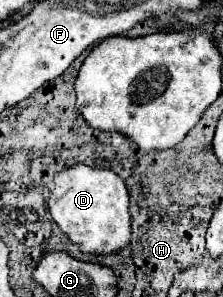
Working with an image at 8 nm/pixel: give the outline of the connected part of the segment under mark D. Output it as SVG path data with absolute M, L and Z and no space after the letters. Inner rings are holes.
M74 164L54 176L54 186L48 196L48 208L60 230L84 254L110 254L130 244L130 210L128 192L120 176L108 168Z

